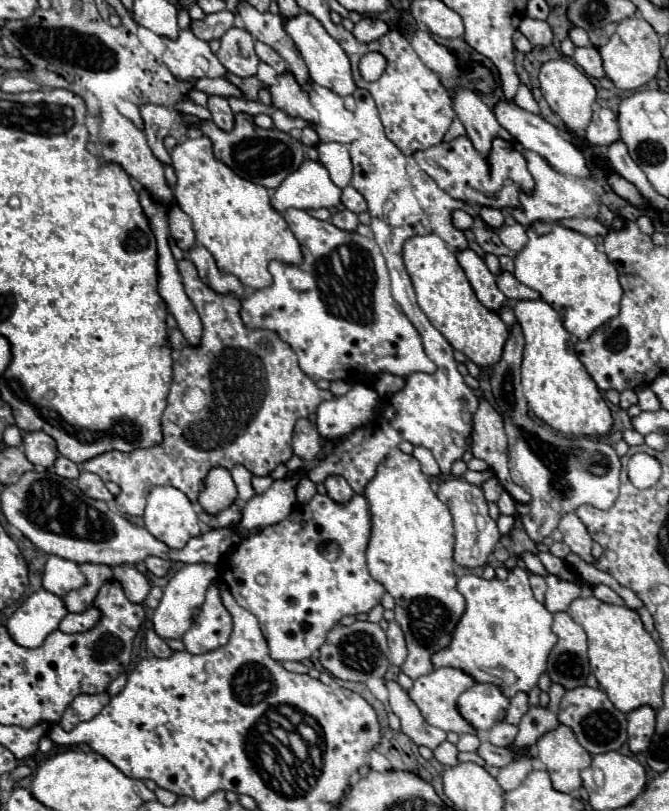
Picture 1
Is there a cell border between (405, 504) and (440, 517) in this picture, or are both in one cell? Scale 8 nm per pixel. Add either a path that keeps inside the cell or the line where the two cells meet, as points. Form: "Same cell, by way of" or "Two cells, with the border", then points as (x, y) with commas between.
Same cell, by way of (422, 516), (440, 525)

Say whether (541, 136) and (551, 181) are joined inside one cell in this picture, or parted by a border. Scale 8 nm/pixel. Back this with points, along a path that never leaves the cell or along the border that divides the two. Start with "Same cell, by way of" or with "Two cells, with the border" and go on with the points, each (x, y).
Two cells, with the border (515, 141), (519, 142), (525, 149), (541, 155), (559, 173), (564, 173), (565, 175), (572, 176), (572, 178), (581, 180)

